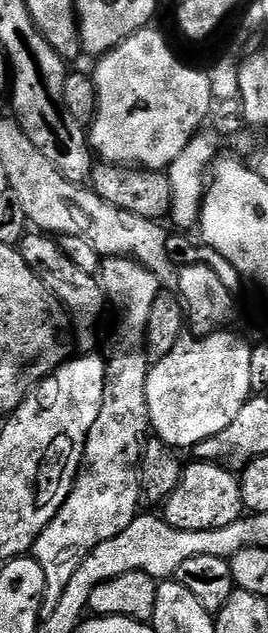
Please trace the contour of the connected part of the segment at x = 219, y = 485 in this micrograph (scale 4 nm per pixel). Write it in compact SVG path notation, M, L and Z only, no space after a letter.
M193 460L181 471L181 479L163 503L163 517L175 528L191 532L207 532L227 528L246 513L241 479L234 471L225 470L213 462Z

